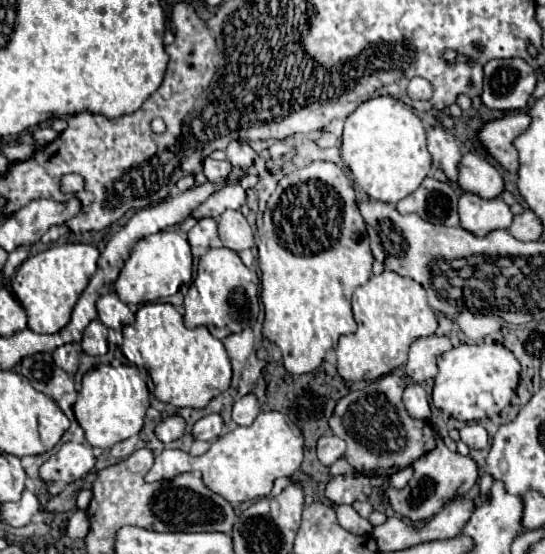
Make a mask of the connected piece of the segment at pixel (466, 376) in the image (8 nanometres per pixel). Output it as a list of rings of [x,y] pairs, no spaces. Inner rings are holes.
[[[492,341],[480,345],[462,343],[438,359],[432,403],[454,419],[480,421],[492,413],[498,413],[512,401],[518,387],[518,373],[520,363],[504,345]]]

